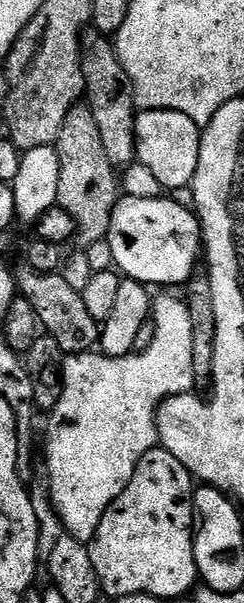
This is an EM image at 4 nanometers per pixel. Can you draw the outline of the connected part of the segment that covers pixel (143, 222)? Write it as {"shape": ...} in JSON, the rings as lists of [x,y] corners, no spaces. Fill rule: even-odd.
{"shape":[[[124,195],[115,205],[107,241],[113,250],[114,267],[128,280],[136,280],[139,284],[154,286],[154,284],[186,285],[196,275],[195,263],[200,263],[204,255],[203,228],[199,224],[198,215],[190,207],[178,204],[175,200],[167,200],[163,196],[157,198],[133,198]]]}

